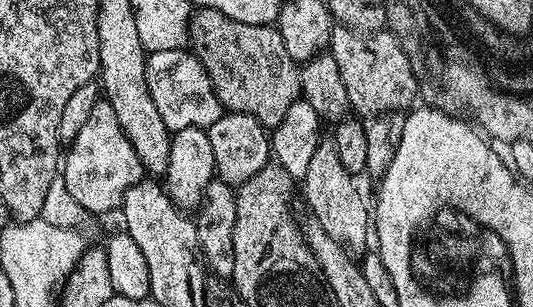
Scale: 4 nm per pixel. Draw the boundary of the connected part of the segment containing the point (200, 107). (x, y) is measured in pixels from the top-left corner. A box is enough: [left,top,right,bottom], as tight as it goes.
[147,49,225,132]

